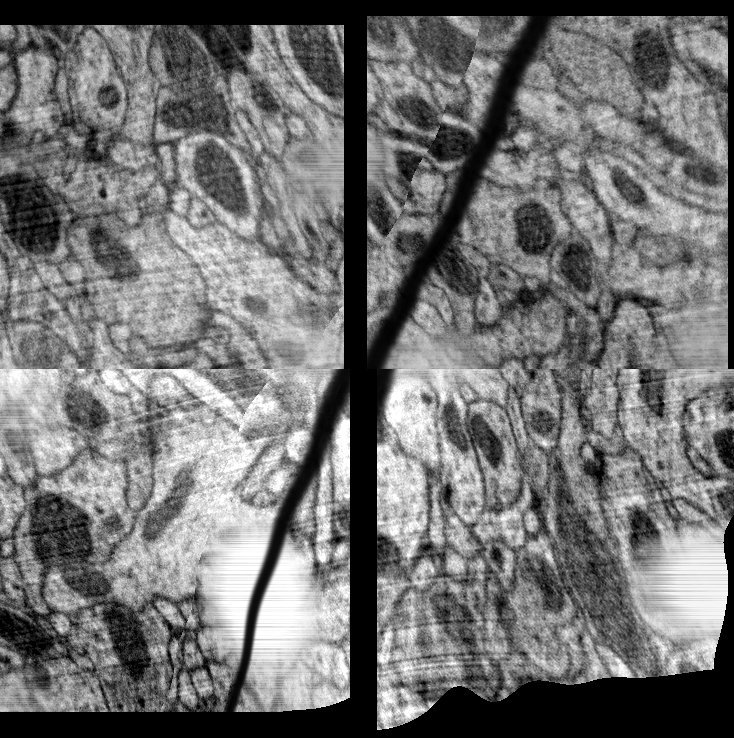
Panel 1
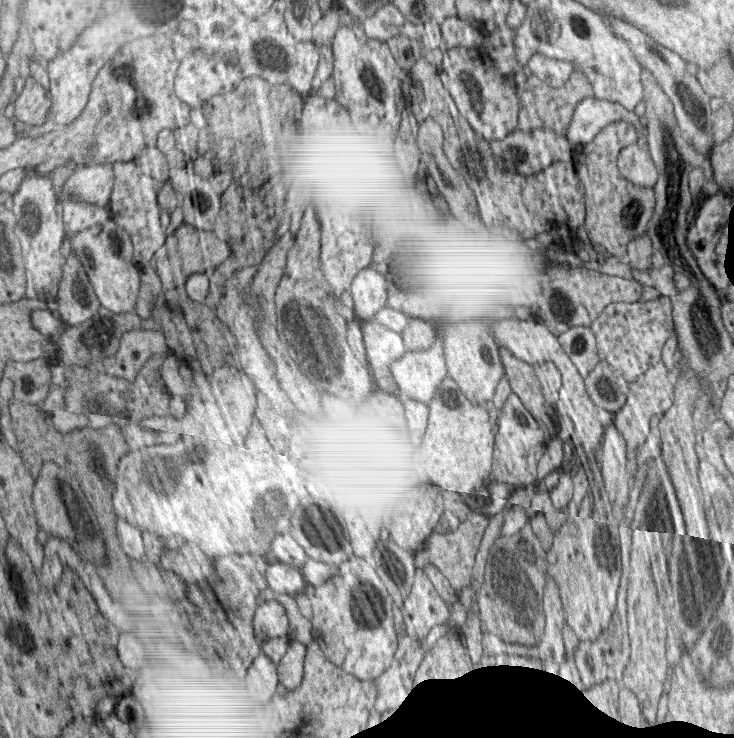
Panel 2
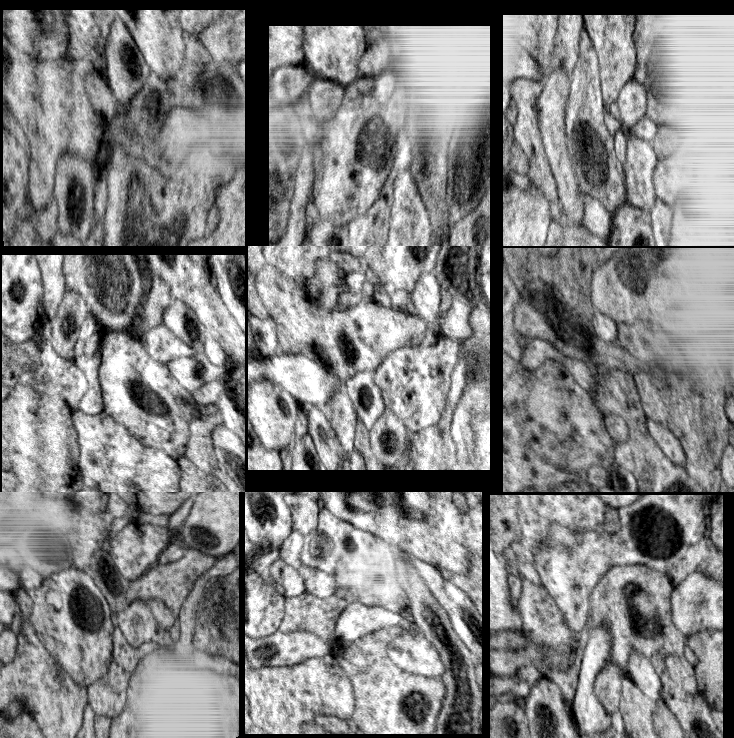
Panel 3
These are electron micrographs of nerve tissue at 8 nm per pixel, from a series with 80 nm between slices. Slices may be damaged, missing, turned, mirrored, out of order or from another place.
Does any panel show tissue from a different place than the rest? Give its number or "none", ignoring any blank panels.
none

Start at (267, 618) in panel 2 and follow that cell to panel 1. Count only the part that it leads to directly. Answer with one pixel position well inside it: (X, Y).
(215, 643)

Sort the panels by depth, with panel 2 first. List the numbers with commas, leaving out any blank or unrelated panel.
2, 3, 1

